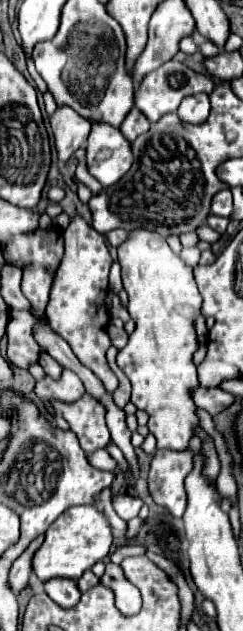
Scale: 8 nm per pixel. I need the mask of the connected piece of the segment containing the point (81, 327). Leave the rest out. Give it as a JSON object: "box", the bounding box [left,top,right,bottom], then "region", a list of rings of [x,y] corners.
{"box":[46,217,118,393],"region":[[[74,217],[70,221],[62,237],[64,237],[66,251],[60,261],[58,273],[54,275],[50,301],[46,305],[46,319],[50,327],[68,341],[76,357],[86,367],[90,367],[96,373],[96,377],[104,383],[104,387],[112,393],[118,387],[118,379],[106,363],[106,349],[110,347],[106,325],[110,315],[102,305],[108,291],[108,271],[110,271],[112,257],[108,253],[104,235],[100,235],[80,217]]]}

